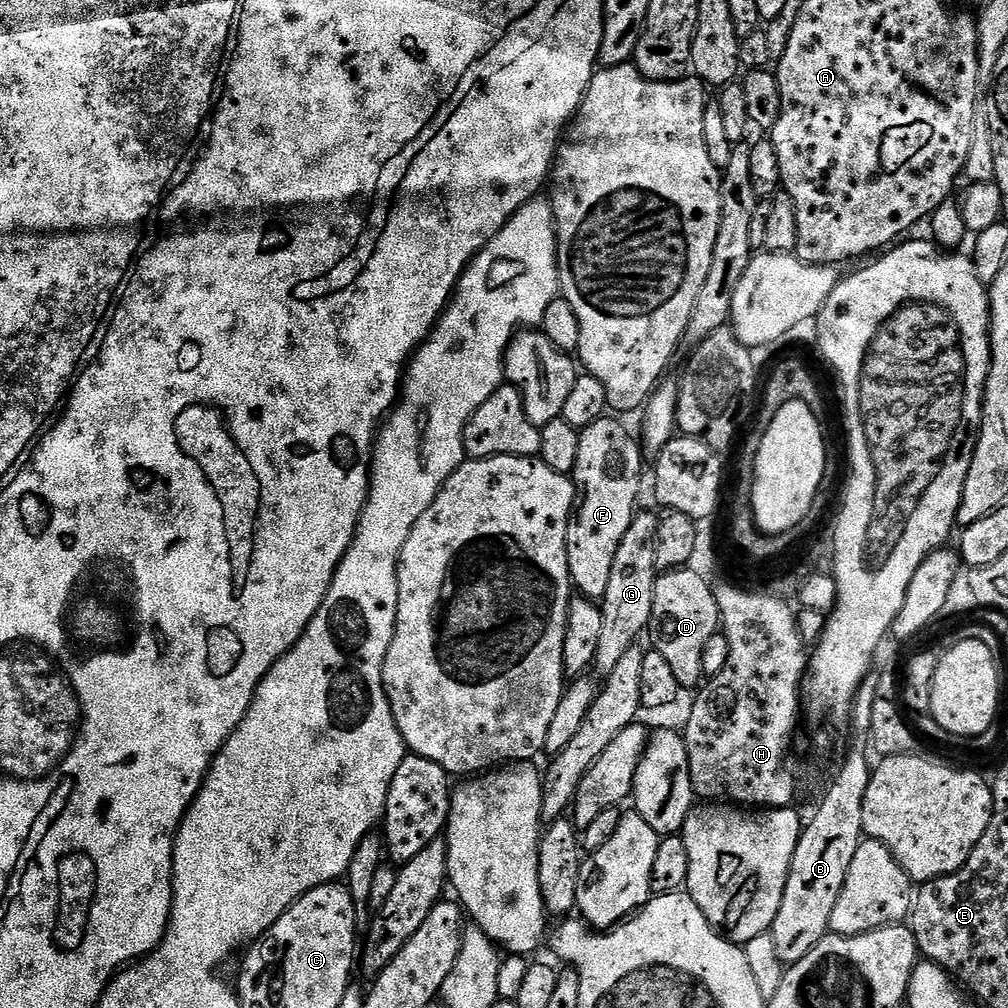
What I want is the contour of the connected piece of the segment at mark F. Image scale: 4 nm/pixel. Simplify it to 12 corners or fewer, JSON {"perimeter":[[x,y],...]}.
{"perimeter":[[619,419],[582,429],[573,589],[597,602],[646,468]]}

